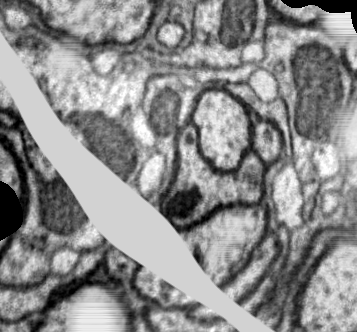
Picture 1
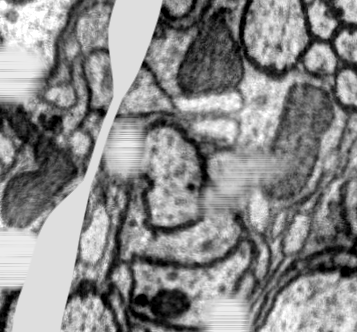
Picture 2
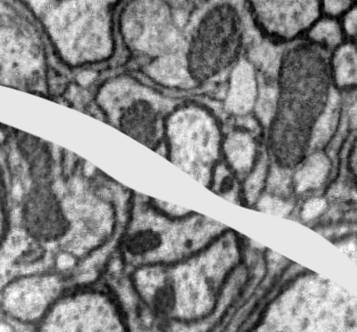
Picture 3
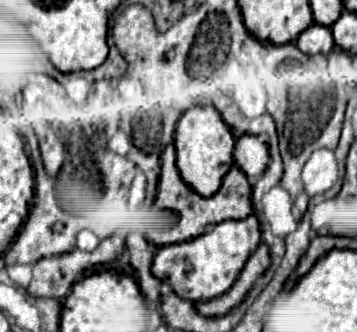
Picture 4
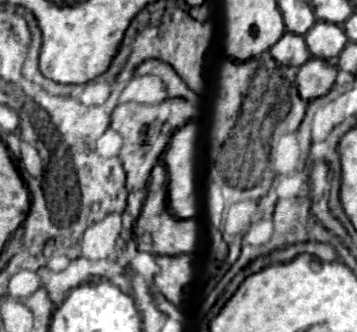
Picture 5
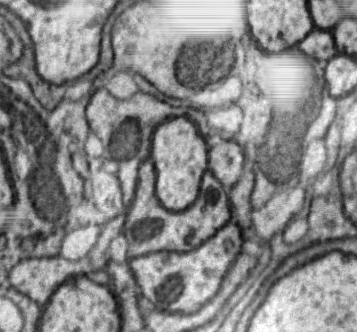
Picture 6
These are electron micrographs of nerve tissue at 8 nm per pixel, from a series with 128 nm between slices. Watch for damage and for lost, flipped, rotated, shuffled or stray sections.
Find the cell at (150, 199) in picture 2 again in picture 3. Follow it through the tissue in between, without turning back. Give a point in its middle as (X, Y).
(195, 136)

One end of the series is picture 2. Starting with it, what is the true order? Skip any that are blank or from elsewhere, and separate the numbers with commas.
2, 5, 6, 3, 4, 1

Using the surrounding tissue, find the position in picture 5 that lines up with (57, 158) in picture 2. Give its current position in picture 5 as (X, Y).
(77, 159)

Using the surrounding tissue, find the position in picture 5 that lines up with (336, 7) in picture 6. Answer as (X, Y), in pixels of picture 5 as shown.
(313, 7)

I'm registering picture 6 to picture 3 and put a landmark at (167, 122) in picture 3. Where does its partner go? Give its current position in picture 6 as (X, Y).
(160, 134)

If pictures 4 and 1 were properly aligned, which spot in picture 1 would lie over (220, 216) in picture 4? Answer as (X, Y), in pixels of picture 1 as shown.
(227, 203)

